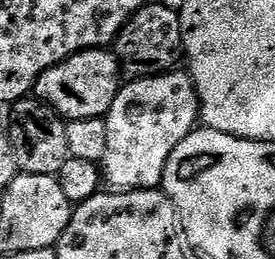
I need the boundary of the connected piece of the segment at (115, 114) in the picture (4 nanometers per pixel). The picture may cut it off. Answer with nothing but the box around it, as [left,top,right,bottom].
[102,71,200,191]

